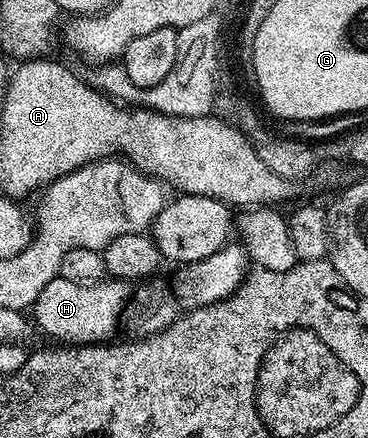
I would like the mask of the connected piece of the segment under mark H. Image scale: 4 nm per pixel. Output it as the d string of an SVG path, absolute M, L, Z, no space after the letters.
M56 276L36 298L33 320L42 335L44 332L55 339L52 341L62 342L67 346L103 342L117 328L132 295L132 285L126 280L104 278L97 284L78 284Z

